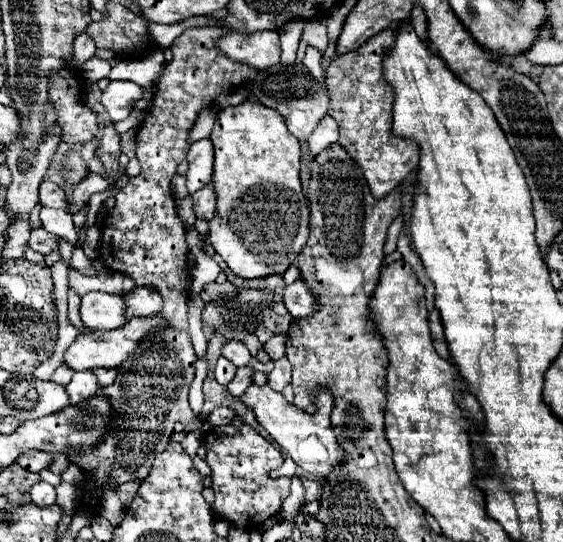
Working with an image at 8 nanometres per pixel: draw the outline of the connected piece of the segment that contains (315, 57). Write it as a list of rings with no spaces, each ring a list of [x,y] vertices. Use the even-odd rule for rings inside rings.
[[[313,46],[307,48],[307,54],[305,54],[305,58],[303,58],[303,64],[305,64],[305,68],[315,76],[315,80],[325,86],[325,72],[323,72],[323,68],[321,68],[321,52],[319,52],[317,48],[313,48]]]

